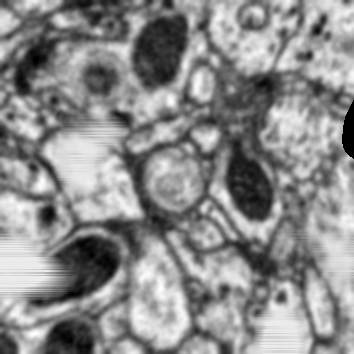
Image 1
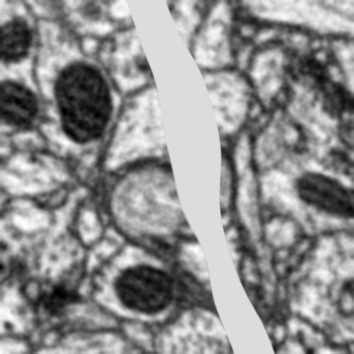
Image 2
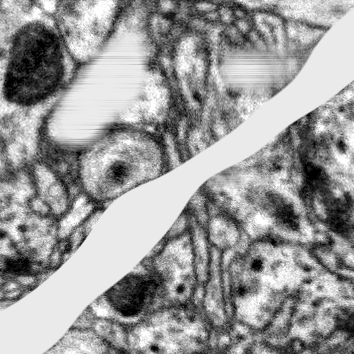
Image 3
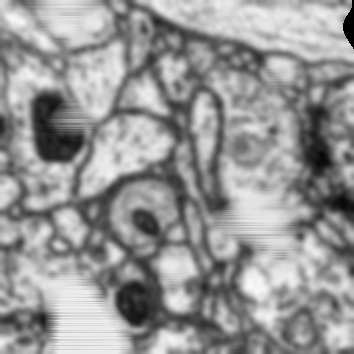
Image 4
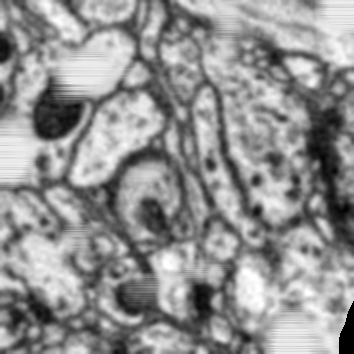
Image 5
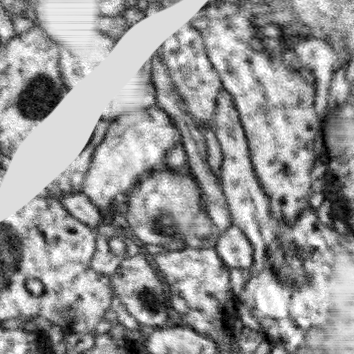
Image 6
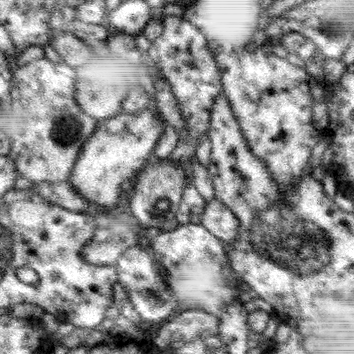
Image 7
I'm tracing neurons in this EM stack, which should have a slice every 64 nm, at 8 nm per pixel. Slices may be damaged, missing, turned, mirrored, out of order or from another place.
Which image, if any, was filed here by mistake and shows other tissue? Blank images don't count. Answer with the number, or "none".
none

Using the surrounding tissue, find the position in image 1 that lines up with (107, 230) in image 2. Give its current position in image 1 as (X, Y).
(202, 214)

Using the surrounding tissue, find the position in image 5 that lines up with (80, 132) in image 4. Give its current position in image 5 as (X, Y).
(83, 105)

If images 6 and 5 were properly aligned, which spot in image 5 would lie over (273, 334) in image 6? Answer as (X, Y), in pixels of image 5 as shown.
(245, 333)

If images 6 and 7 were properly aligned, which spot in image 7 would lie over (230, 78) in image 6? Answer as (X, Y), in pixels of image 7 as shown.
(225, 74)

